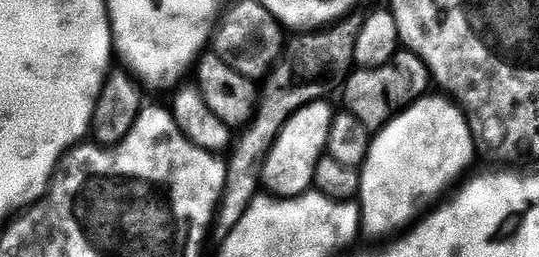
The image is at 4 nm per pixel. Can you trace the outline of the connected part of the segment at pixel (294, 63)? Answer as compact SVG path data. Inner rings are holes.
M346 19L340 27L327 27L321 31L302 31L289 38L284 52L272 72L265 78L260 89L258 109L254 113L254 120L249 126L241 130L242 137L233 142L232 152L226 161L226 182L222 192L222 201L218 204L218 212L212 226L213 236L224 239L240 219L244 219L244 211L252 203L254 197L259 196L262 189L262 172L264 163L288 119L296 115L313 101L329 98L330 92L341 90L346 84L346 78L355 68L354 40L358 34L353 20Z

